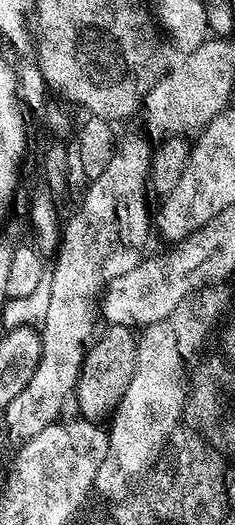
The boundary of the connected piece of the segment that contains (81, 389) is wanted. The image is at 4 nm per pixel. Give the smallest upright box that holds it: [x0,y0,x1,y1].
[74,323,134,422]

